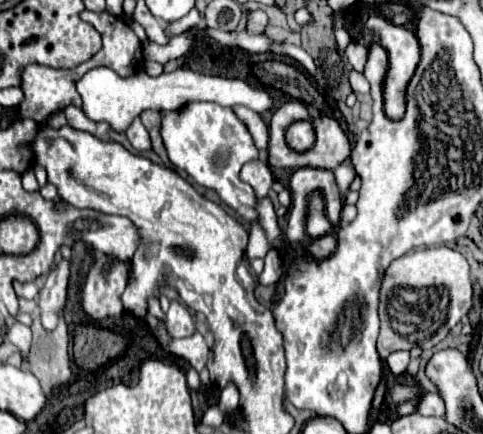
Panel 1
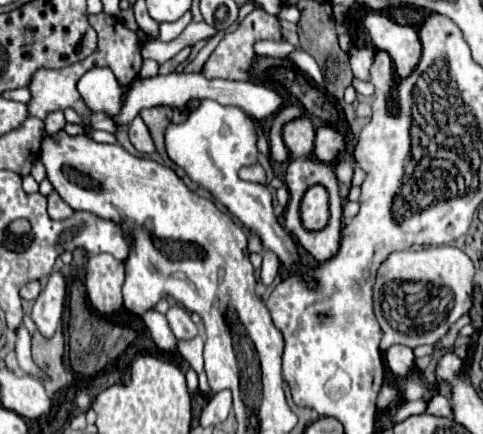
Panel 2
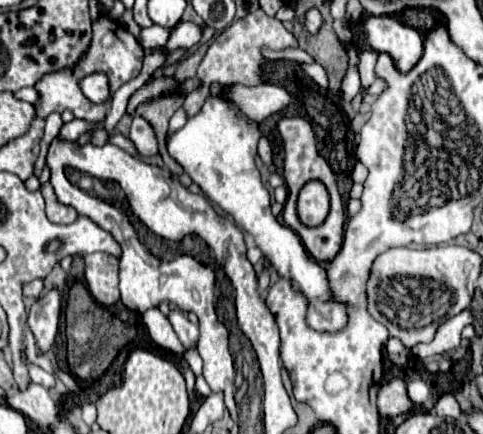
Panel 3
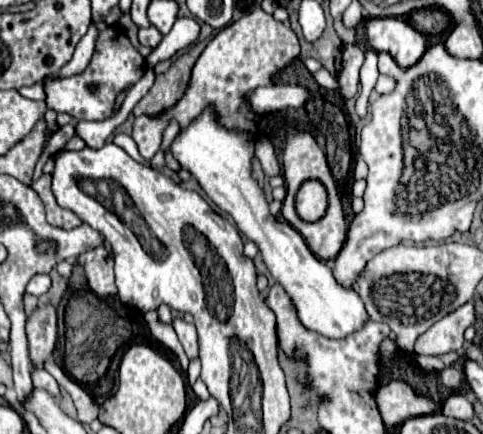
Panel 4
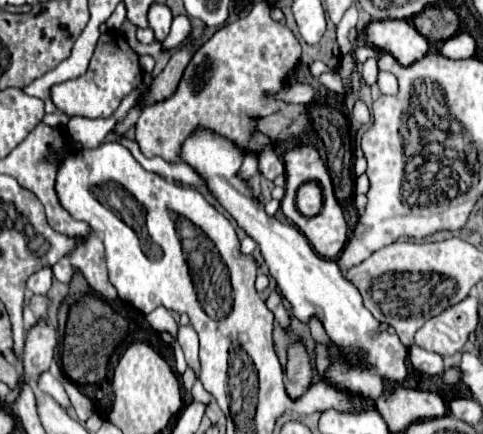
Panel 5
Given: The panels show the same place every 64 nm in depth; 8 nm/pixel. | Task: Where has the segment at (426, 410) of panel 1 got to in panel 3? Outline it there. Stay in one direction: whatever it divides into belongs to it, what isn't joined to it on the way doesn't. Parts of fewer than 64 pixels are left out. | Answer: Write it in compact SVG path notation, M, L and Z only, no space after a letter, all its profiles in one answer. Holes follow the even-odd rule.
M452 394L442 396L442 398L436 402L436 406L432 408L432 412L438 414L438 416L450 416L450 418L462 418L462 416L464 416L464 410L462 410L460 402L458 402Z

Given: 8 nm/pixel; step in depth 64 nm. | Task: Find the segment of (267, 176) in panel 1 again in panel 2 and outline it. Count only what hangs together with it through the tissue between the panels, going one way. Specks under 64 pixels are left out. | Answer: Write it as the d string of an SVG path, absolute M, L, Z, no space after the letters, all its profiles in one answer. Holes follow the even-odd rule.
M254 164L254 166L250 166L250 168L242 168L242 170L240 170L240 178L252 180L252 182L260 182L260 184L266 182L266 174L264 174L264 170L262 170L260 164Z

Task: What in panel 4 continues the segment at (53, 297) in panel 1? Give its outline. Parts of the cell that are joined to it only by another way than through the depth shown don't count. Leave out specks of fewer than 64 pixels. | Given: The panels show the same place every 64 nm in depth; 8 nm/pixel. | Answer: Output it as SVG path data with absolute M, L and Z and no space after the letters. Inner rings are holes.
M52 306L36 308L26 324L26 336L32 368L42 368L56 346L56 310Z

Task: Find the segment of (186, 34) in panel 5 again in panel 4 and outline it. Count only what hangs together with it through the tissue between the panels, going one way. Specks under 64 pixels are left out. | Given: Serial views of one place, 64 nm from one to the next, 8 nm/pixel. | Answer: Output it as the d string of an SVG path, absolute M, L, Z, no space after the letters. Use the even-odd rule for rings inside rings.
M178 18L172 30L162 38L162 42L154 48L154 52L146 58L148 66L156 66L160 60L172 58L178 50L185 49L198 40L200 26L190 18Z

